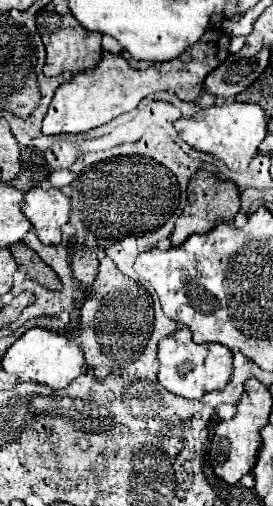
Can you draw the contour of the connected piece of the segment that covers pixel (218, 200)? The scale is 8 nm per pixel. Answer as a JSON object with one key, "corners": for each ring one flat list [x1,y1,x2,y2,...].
{"corners":[[197,170,195,176,191,176,189,180,189,188,187,188,187,206,183,210,183,214,179,216,175,230,173,230,173,246,175,244,183,244,183,240,191,234,203,234,209,232,217,222,233,222,233,216,239,210,239,190,231,180,219,180,215,174,205,172,205,170]]}

